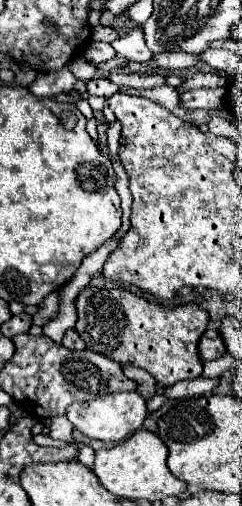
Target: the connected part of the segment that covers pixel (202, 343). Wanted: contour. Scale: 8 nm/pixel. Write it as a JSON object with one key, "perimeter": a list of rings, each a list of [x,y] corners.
{"perimeter":[[[208,328],[202,338],[198,340],[198,354],[200,358],[206,362],[206,360],[216,360],[220,358],[222,354],[226,352],[226,346],[224,346],[224,340],[220,336],[218,330],[214,328]]]}

